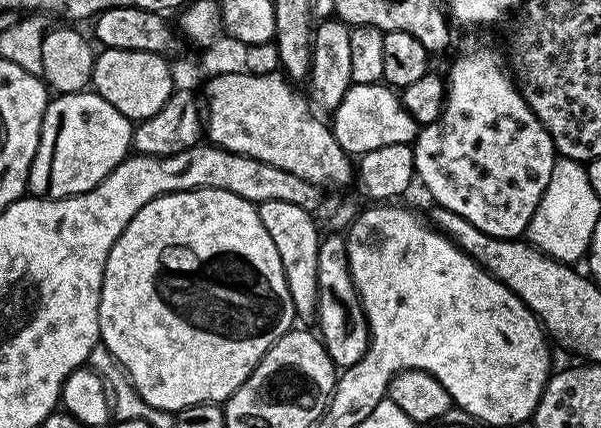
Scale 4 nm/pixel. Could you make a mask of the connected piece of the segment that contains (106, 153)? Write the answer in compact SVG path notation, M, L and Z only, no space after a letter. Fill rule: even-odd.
M93 91L55 96L46 107L42 134L30 168L29 192L35 197L74 197L95 189L132 149L134 125L108 99Z

